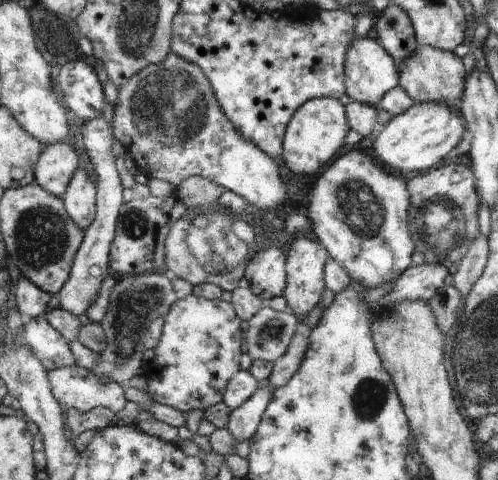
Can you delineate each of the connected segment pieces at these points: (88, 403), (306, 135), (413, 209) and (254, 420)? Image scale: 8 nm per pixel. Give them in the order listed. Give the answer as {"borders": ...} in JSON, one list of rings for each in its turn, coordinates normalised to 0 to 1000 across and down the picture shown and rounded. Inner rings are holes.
{"borders":[[[[157,760],[106,771],[96,792],[127,854],[151,850],[173,860],[203,846],[233,860],[255,846],[251,806],[235,794],[207,800],[195,781]]],[[[639,202],[616,208],[584,242],[568,290],[562,292],[562,331],[568,342],[588,358],[604,367],[637,363],[645,346],[665,338],[669,323],[685,308],[689,288],[703,269],[699,267],[691,221],[667,202]]],[[[882,342],[853,363],[829,367],[815,379],[821,404],[815,475],[831,523],[849,529],[853,548],[882,550],[908,563],[920,544],[934,533],[946,504],[964,488],[958,471],[960,410],[952,392],[952,369],[942,350],[922,342]]],[[[520,798],[514,817],[484,848],[462,858],[452,892],[470,917],[498,917],[508,908],[540,840],[542,821],[536,802]]]]}

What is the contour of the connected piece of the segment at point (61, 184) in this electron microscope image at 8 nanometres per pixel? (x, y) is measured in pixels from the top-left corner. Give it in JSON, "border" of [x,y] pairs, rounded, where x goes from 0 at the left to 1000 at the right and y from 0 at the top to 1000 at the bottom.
{"border":[[[133,298],[90,308],[72,348],[70,383],[112,413],[127,413],[159,354],[159,325]]]}

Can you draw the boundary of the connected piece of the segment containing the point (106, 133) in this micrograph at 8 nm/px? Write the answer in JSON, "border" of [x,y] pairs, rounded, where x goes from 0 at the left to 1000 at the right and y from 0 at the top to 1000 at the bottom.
{"border":[[[195,246],[175,252],[167,263],[169,298],[189,344],[195,365],[193,388],[197,390],[197,413],[193,415],[193,458],[191,465],[171,483],[167,510],[161,515],[139,585],[118,608],[120,640],[151,656],[173,654],[175,646],[201,617],[209,585],[219,577],[221,523],[233,496],[235,463],[241,450],[247,423],[247,379],[239,371],[231,329],[227,329],[227,296],[231,296],[229,271],[215,250]]]}

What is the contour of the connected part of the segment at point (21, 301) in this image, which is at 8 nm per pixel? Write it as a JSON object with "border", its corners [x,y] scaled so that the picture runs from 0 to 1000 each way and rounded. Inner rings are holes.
{"border":[[[50,575],[38,583],[30,623],[38,648],[48,660],[66,665],[84,660],[98,646],[96,633],[102,629],[102,619],[90,604],[78,602],[78,596],[72,596]]]}

